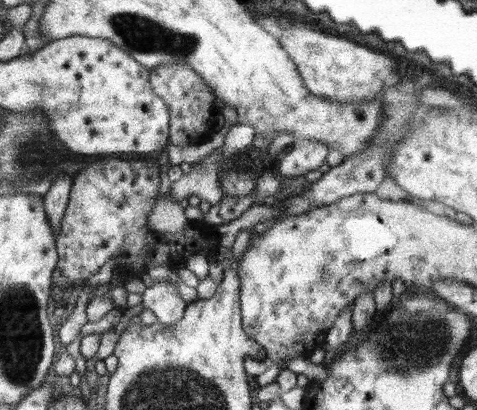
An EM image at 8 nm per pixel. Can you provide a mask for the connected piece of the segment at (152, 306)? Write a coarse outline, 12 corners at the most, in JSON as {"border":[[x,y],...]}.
{"border":[[172,282],[146,287],[141,303],[163,328],[174,327],[187,307]]}

